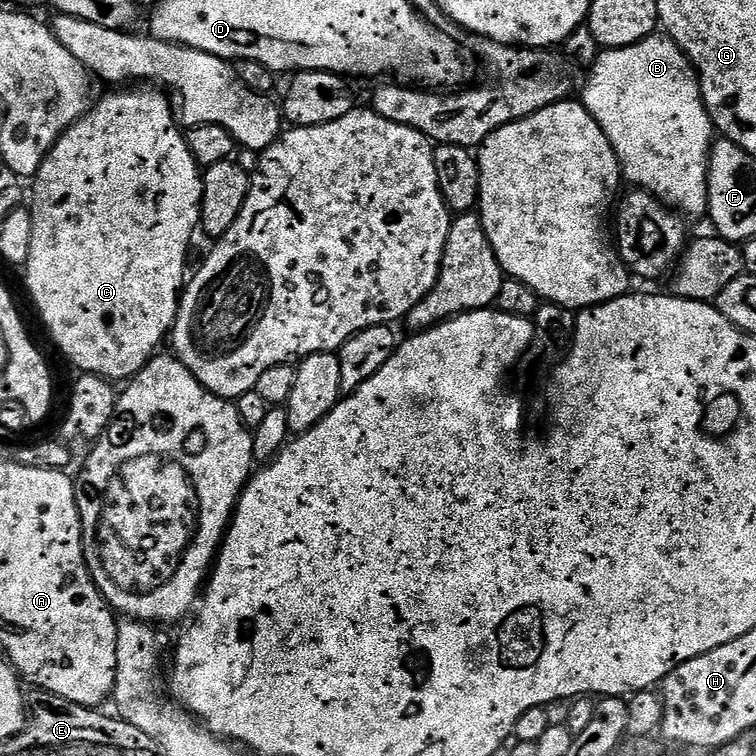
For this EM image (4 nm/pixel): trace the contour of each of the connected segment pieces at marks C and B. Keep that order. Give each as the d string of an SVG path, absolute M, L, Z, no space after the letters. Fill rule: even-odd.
M136 86L133 92L124 92L128 90L112 90L109 96L104 96L95 101L89 107L88 113L84 115L76 124L71 124L69 128L64 131L58 138L58 142L48 151L48 156L42 162L42 166L36 171L34 183L36 183L36 197L33 198L32 204L30 200L30 211L32 214L32 221L34 222L34 238L30 238L30 258L27 264L23 265L22 272L24 272L24 280L28 283L28 292L32 295L32 300L36 303L36 308L40 311L40 316L44 319L44 324L48 327L48 332L52 335L54 343L60 347L60 352L73 364L74 367L80 368L81 373L90 376L102 376L105 380L113 382L127 381L129 378L141 372L148 364L148 361L153 356L157 355L160 343L165 343L166 337L171 333L172 327L176 325L176 312L180 309L180 298L182 289L186 284L186 275L184 276L184 263L188 260L188 247L192 244L192 235L198 232L200 228L200 207L202 206L202 190L204 189L204 181L202 179L202 169L197 164L194 154L190 154L188 149L188 137L182 131L179 124L176 123L176 117L172 115L172 105L169 97L163 91L157 90L152 86Z
M653 34L646 37L645 40L639 40L636 44L631 44L625 48L609 48L601 51L600 55L596 57L596 61L587 69L587 72L588 81L584 84L582 103L585 110L594 118L594 122L598 122L598 126L602 126L602 134L606 134L606 138L610 138L610 146L620 163L623 179L627 183L629 180L633 189L650 193L657 200L662 200L673 209L679 210L685 217L703 217L708 210L708 156L712 153L714 143L714 125L712 117L708 114L708 108L704 105L704 100L700 96L700 81L696 69L688 61L685 52L673 42L671 36Z

